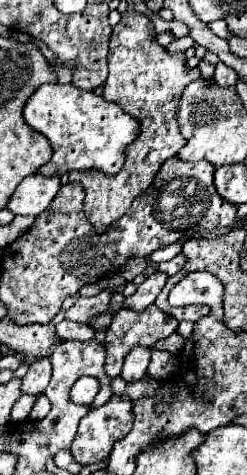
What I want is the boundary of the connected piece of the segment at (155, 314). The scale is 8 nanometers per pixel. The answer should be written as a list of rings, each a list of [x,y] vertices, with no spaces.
[[[149,306],[149,308],[143,310],[143,312],[127,310],[127,308],[119,310],[119,312],[113,316],[113,322],[111,322],[111,326],[107,328],[107,336],[105,336],[105,340],[103,340],[103,344],[105,344],[105,348],[107,348],[105,372],[107,372],[111,378],[117,378],[119,372],[121,372],[121,366],[123,366],[123,358],[125,358],[125,354],[127,354],[131,348],[135,348],[135,346],[145,346],[145,342],[147,342],[147,348],[149,348],[149,346],[153,346],[155,342],[159,342],[159,340],[167,338],[169,334],[173,334],[173,332],[177,330],[177,326],[179,326],[179,322],[177,322],[173,316],[169,316],[169,314],[161,312],[161,310],[157,310],[157,306]]]

